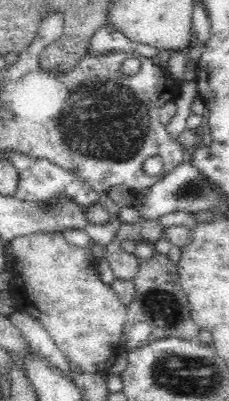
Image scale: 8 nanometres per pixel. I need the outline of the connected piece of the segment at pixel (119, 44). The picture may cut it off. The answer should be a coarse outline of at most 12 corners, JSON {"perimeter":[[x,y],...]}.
{"perimeter":[[112,25],[91,37],[89,55],[127,53],[151,60],[157,48],[127,39]]}

